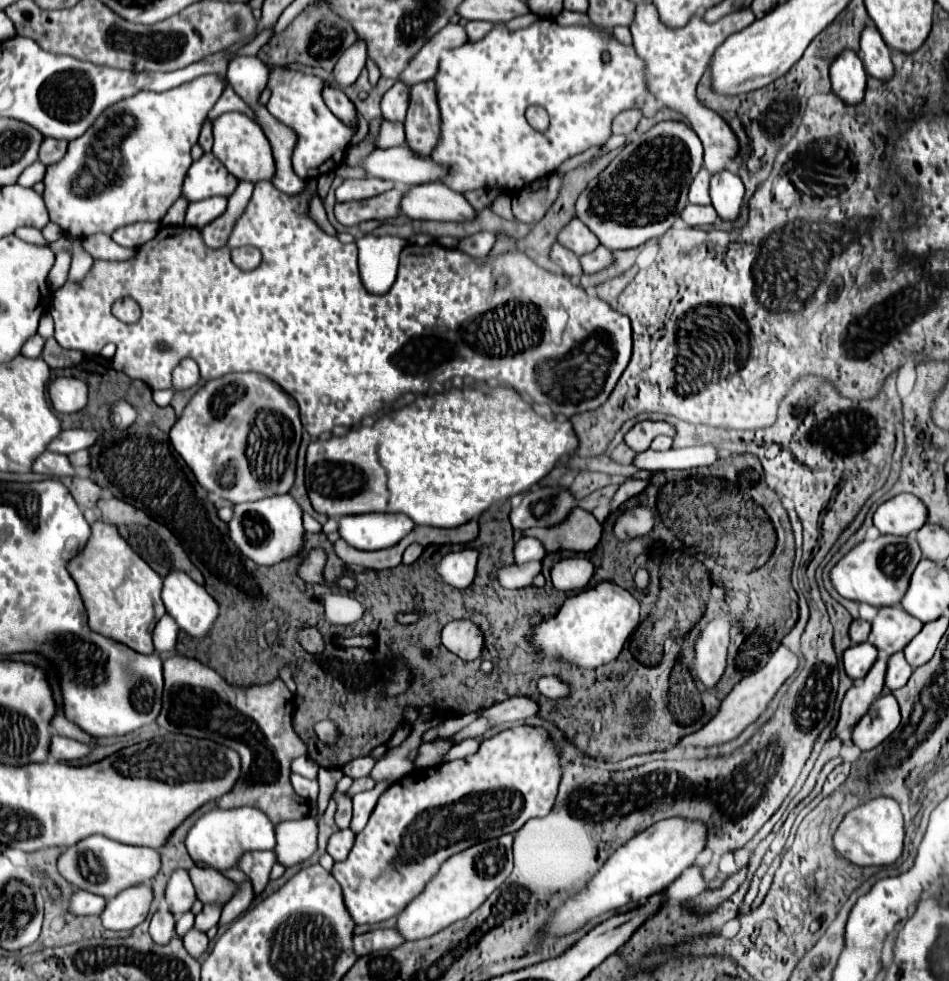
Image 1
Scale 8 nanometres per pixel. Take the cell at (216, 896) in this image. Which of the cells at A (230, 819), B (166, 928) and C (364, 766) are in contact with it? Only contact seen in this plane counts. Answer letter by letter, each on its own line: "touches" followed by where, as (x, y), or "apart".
A: touches (215, 868)
B: apart
C: apart

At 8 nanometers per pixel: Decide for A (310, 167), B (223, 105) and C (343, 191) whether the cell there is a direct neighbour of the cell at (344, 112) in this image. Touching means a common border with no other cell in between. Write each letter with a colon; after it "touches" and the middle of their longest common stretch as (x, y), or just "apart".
A: touches (333, 113)
B: apart
C: apart

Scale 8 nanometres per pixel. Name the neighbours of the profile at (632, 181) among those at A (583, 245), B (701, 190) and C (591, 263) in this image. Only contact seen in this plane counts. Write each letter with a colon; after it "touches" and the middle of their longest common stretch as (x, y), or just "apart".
A: touches (589, 228)
B: touches (690, 184)
C: touches (606, 247)

